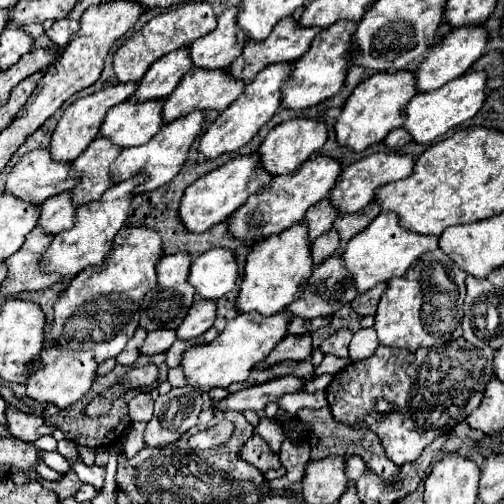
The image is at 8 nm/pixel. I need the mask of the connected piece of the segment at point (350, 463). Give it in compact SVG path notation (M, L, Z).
M346 454L344 456L344 472L346 472L346 478L348 480L358 480L366 470L366 464L360 456L356 454Z

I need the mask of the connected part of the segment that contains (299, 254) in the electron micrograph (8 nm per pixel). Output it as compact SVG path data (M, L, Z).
M300 222L298 226L294 224L280 236L270 236L268 240L256 244L250 250L234 306L238 312L258 312L262 316L274 316L286 310L288 304L292 304L300 296L300 286L308 282L310 274L312 274L310 242L306 228Z

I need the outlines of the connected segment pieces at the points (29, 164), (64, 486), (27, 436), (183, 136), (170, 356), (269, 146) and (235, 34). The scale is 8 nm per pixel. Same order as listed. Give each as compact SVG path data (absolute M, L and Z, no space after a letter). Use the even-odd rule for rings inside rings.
M34 150L12 166L6 178L6 194L32 204L42 204L64 190L70 190L78 180L68 174L68 164L56 164L48 150Z
M68 472L62 482L48 482L46 488L54 490L54 492L58 494L58 498L64 500L64 498L68 498L68 496L74 496L74 494L78 492L80 484L82 484L82 482L78 480L78 476L76 476L74 472Z
M12 406L6 408L6 416L8 416L10 434L14 434L14 438L18 438L22 442L36 442L40 436L52 434L56 430L54 426L46 426L42 416L24 414Z
M192 112L192 116L184 116L180 120L174 120L172 124L164 124L160 128L160 132L152 140L148 140L144 146L124 148L120 152L120 156L110 166L110 180L112 182L124 182L124 180L136 176L138 172L142 172L146 176L146 180L136 190L136 194L140 194L140 192L142 194L144 192L152 192L152 190L164 186L166 182L170 182L180 172L184 160L188 158L190 146L198 138L198 132L202 128L202 120L204 120L204 114L202 112Z
M198 338L198 340L190 340L190 342L176 340L176 342L168 348L168 352L166 352L166 364L168 364L170 368L178 366L178 364L180 364L180 356L182 356L182 352L184 352L186 348L194 346L194 344L200 344L200 342L202 342L202 338Z
M296 118L296 120L288 120L288 122L282 122L278 126L274 126L266 140L262 142L260 146L260 162L262 162L262 168L266 172L270 172L270 176L278 176L278 174L292 174L310 154L318 152L324 142L328 138L328 132L326 132L326 126L324 122L316 120L316 118Z
M238 6L224 10L224 14L218 18L216 30L188 46L192 64L196 68L228 68L240 56L246 44L246 36L240 32L240 28L236 28L236 12L240 12Z

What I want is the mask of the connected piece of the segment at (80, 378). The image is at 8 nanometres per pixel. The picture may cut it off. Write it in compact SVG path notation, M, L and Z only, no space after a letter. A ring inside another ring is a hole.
M60 348L42 350L34 362L34 370L26 380L26 396L36 402L54 404L58 408L68 408L78 402L92 386L96 378L96 360L92 352L64 352Z

